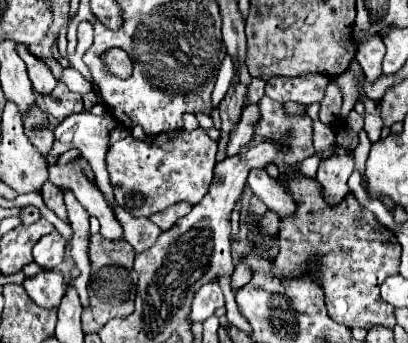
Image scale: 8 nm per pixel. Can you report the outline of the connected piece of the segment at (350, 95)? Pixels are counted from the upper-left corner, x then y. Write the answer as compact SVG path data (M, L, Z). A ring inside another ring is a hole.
M343 72L339 76L333 76L331 80L337 82L337 88L343 94L343 104L341 104L341 120L345 122L347 114L353 110L355 102L357 102L357 82L349 72Z

